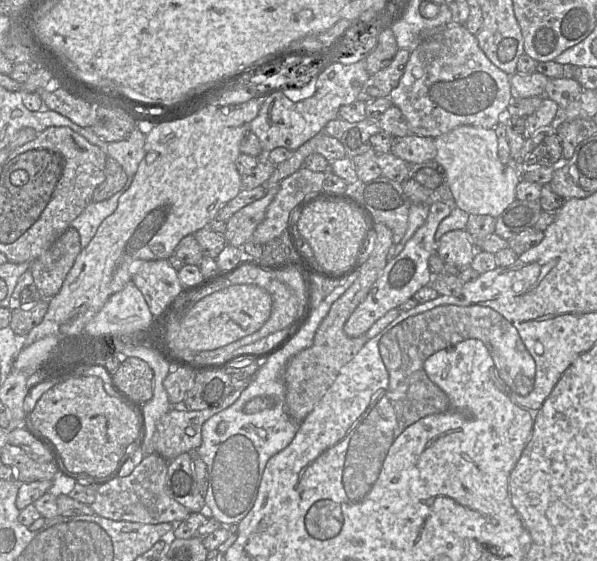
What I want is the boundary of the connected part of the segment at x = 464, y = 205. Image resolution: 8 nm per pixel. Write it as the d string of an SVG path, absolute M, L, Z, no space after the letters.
M462 125L435 138L437 154L435 160L444 168L448 186L456 207L468 214L490 215L497 218L515 200L516 186L520 182L520 170L515 165L504 165L498 156L498 139L494 128Z

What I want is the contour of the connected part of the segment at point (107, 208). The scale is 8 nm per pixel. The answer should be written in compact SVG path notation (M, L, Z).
M128 177L124 187L109 199L101 202L91 201L83 212L76 217L70 227L76 229L81 237L81 249L87 247L102 221L117 208L120 196L130 187L133 177Z

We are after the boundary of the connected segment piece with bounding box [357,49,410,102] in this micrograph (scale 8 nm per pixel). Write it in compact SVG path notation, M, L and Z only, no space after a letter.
M398 49L388 66L370 75L363 85L358 100L371 102L377 98L387 97L398 85L410 57L410 50Z

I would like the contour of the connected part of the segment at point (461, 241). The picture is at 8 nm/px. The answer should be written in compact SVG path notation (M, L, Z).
M465 229L446 232L437 241L436 254L444 263L469 267L475 253L476 246Z

